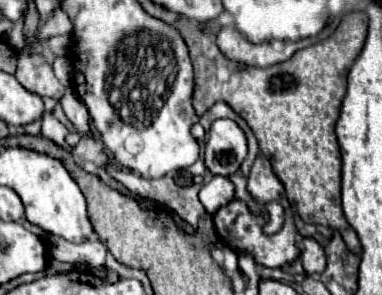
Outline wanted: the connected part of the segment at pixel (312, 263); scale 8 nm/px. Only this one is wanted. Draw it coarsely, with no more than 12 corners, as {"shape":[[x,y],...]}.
{"shape":[[298,237],[306,273],[322,273],[326,253],[312,237]]}

